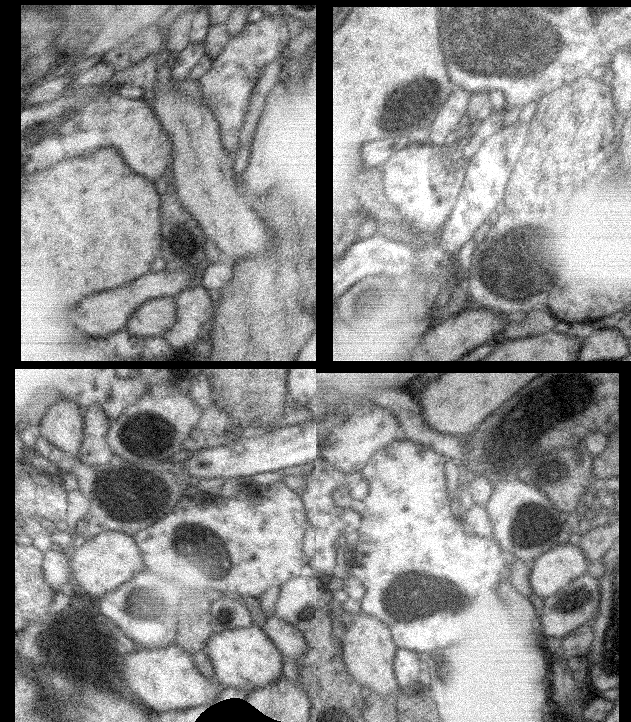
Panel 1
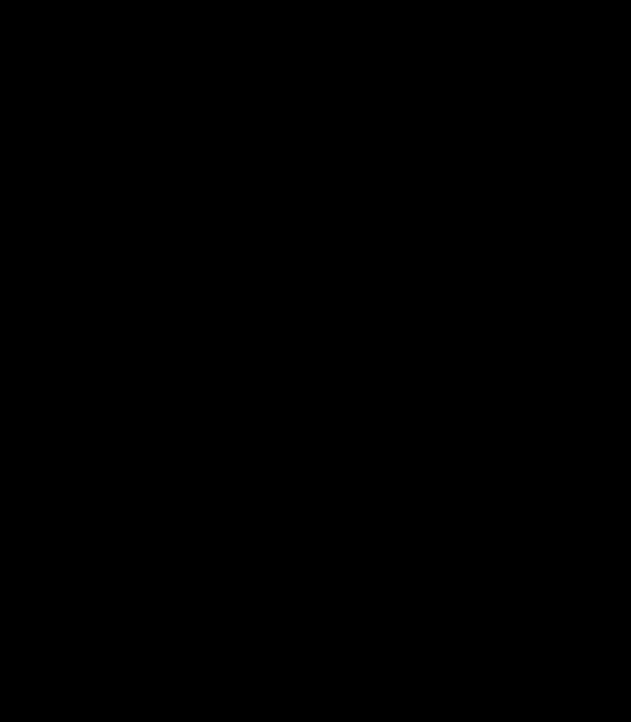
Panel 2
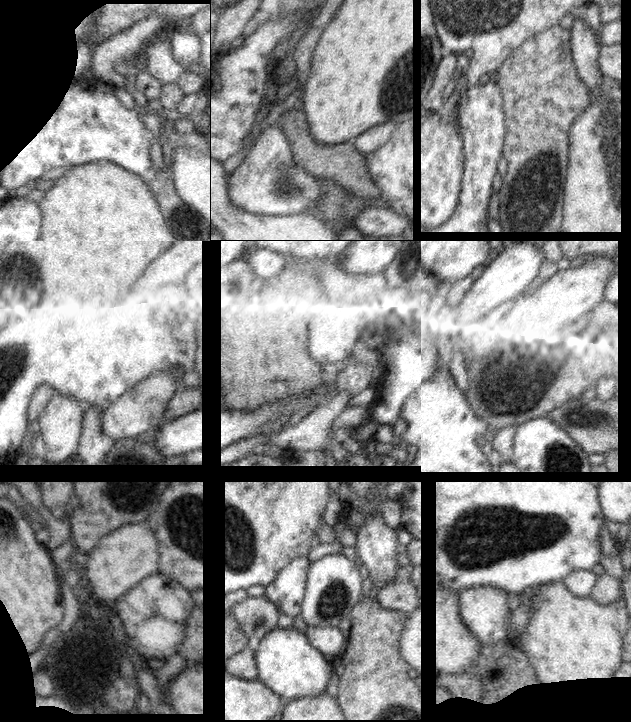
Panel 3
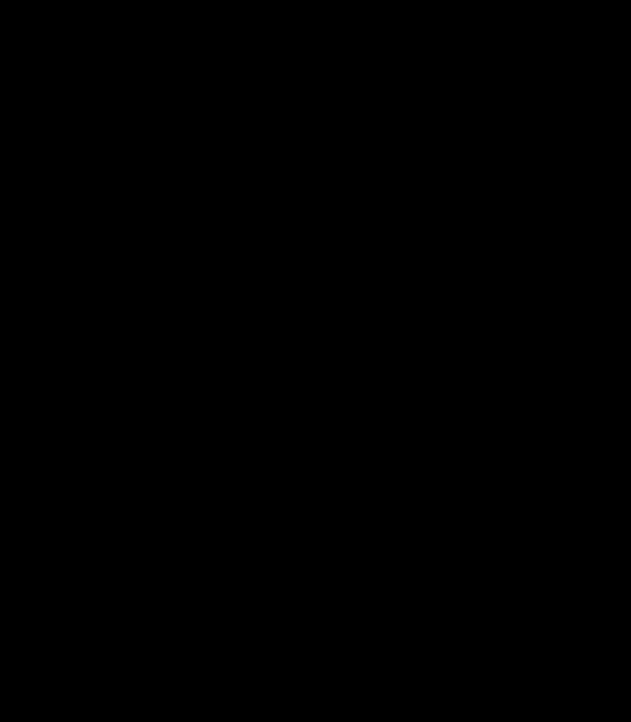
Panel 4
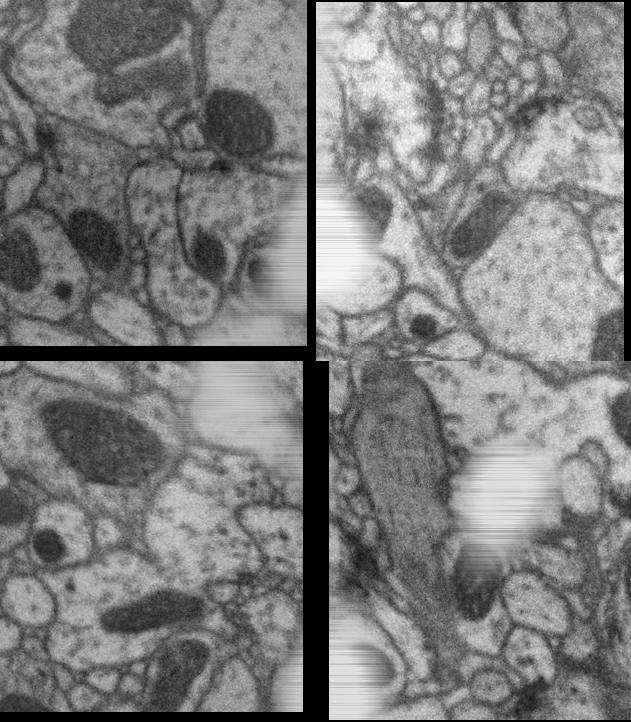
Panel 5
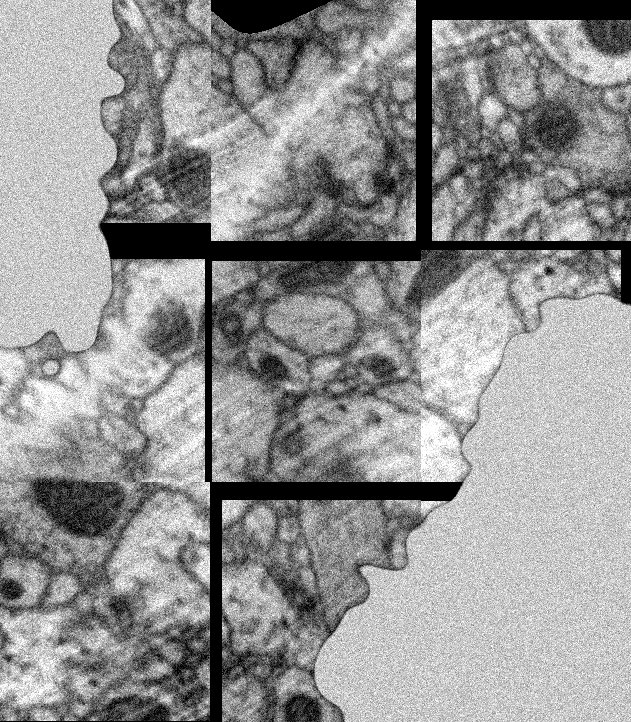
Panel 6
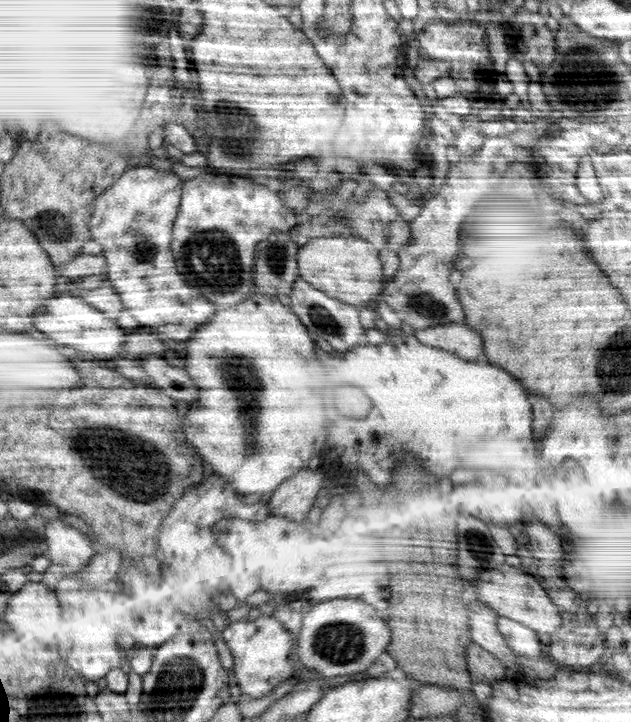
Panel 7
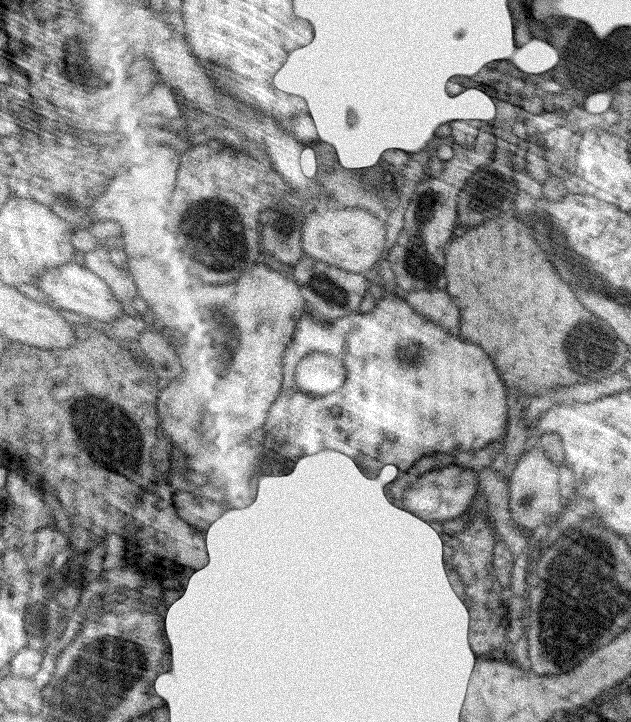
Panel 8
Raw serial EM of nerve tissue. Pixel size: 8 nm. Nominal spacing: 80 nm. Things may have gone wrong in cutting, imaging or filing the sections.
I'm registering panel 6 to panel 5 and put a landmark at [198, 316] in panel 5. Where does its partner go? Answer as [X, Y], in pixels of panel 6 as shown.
[153, 387]

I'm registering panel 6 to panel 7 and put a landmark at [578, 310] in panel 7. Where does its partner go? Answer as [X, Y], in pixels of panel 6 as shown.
[494, 360]

